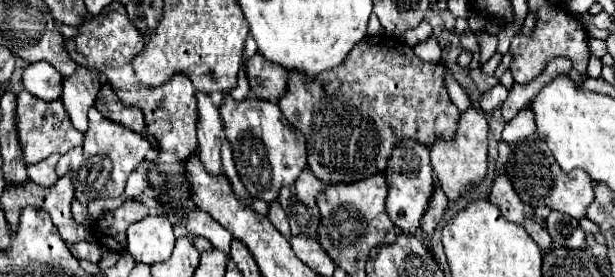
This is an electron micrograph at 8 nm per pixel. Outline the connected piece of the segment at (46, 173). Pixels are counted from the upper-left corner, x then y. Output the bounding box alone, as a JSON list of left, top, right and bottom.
[27,154,59,186]

